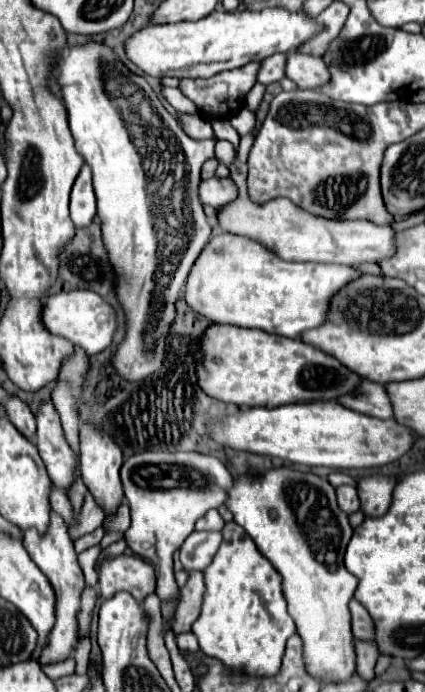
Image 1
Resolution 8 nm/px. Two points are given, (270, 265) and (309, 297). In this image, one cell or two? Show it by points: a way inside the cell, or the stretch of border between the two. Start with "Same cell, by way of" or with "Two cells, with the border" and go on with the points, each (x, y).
Same cell, by way of (288, 281)

